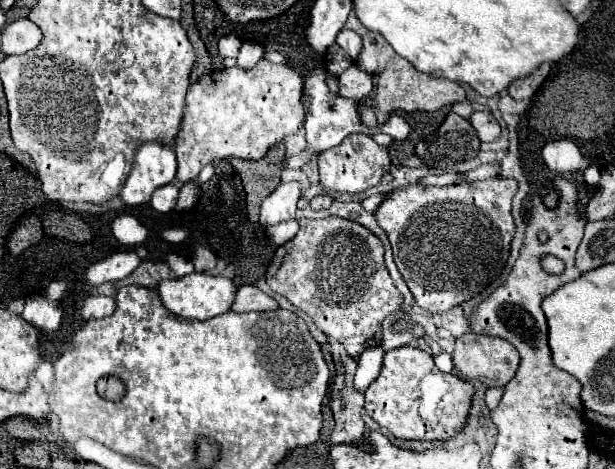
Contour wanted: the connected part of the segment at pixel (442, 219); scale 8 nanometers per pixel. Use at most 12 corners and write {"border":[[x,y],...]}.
{"border":[[515,179],[407,185],[375,213],[415,303],[503,271]]}

